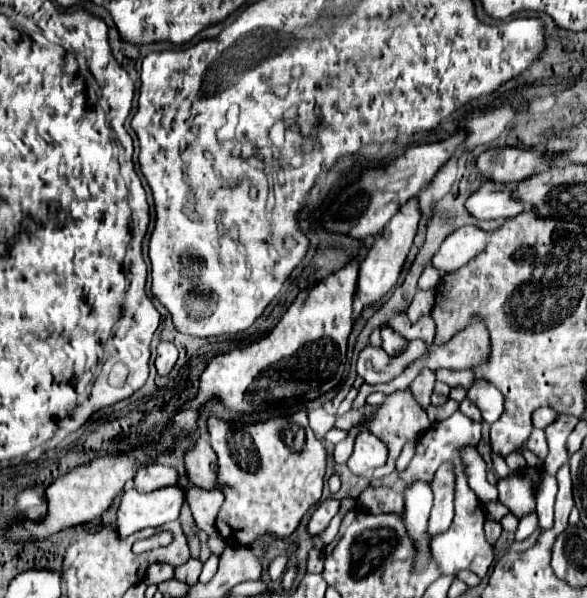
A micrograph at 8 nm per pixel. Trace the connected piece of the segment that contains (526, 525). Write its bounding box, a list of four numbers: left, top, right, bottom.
[515,514,537,540]

